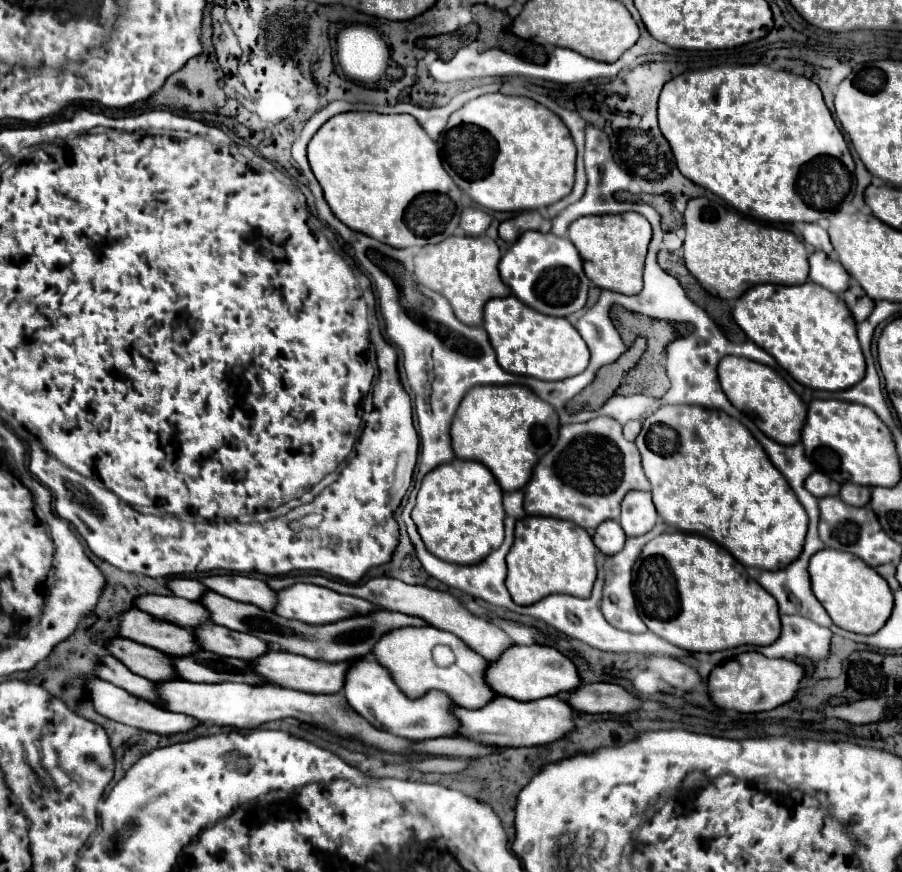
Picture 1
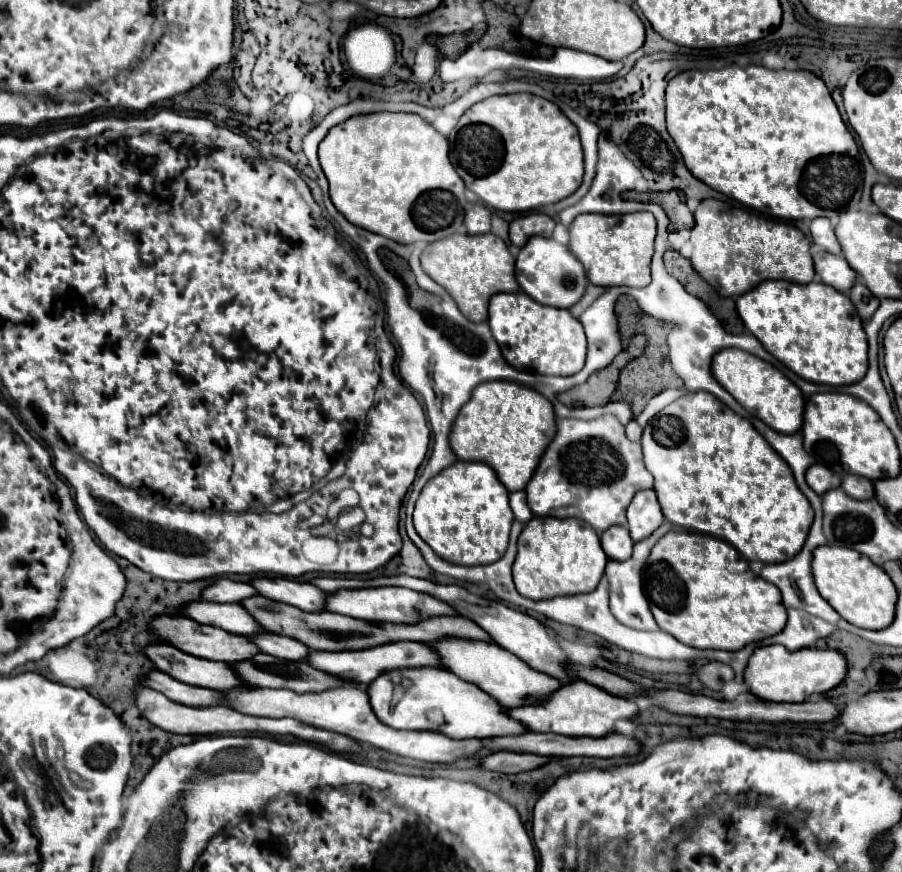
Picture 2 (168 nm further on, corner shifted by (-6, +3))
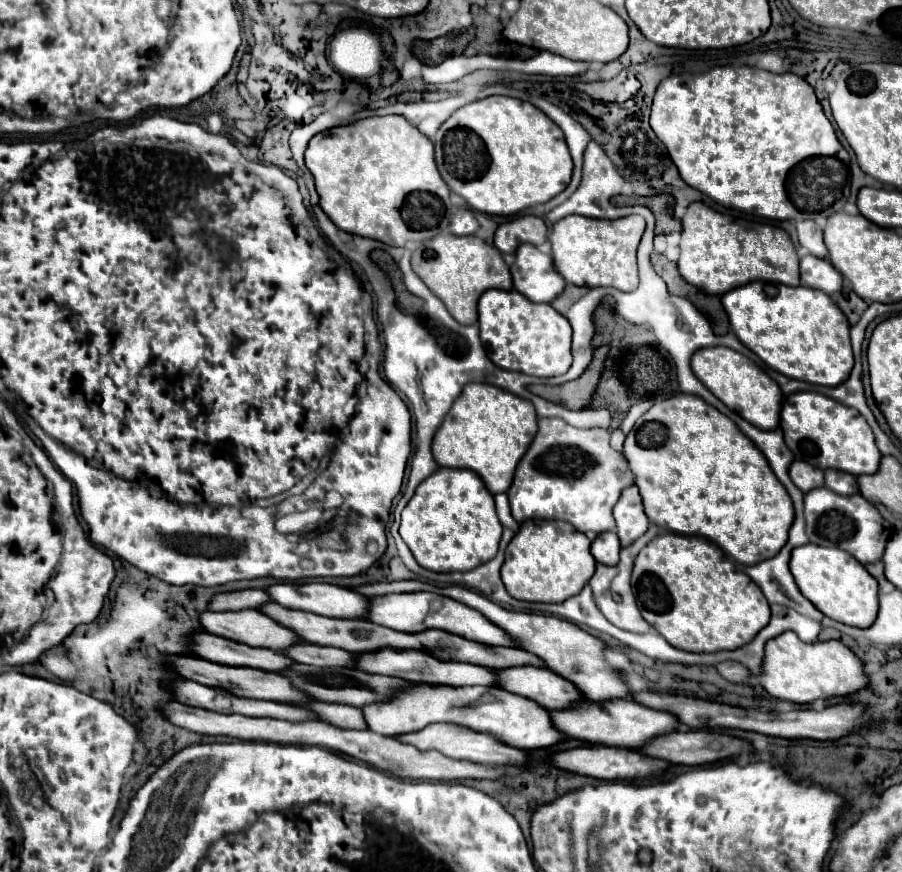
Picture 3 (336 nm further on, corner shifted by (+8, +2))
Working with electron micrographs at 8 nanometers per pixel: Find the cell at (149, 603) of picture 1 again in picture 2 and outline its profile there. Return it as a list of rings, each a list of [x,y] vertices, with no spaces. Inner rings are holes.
[[[194,601],[186,609],[182,609],[182,615],[184,617],[188,615],[198,623],[220,627],[228,633],[244,637],[252,637],[264,631],[262,625],[242,605],[218,605],[210,601]]]

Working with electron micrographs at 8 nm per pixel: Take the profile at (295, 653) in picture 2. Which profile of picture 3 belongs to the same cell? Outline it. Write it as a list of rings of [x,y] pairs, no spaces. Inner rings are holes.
[[[296,644],[290,646],[290,650],[284,652],[284,656],[292,658],[300,664],[312,664],[312,666],[350,666],[356,658],[356,654],[348,654],[340,648],[326,648],[316,644]]]

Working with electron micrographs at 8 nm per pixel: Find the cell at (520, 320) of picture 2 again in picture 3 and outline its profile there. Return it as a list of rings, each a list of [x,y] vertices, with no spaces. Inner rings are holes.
[[[486,290],[478,300],[480,340],[490,360],[504,368],[528,376],[550,378],[568,372],[570,354],[570,322],[550,304],[534,304],[516,290]]]

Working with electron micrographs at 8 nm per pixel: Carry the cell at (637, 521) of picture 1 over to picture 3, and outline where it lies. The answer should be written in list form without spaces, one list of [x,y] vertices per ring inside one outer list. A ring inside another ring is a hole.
[[[630,486],[624,490],[620,500],[614,506],[614,518],[618,526],[618,538],[622,546],[630,546],[636,538],[640,538],[648,528],[648,518],[642,508],[642,498],[638,494],[638,486]]]

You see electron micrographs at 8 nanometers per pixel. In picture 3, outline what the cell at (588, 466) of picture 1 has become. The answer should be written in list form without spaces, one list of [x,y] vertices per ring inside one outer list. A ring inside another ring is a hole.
[[[540,418],[538,432],[528,452],[520,460],[514,482],[508,490],[510,508],[512,508],[512,516],[516,518],[516,522],[524,522],[532,518],[546,518],[546,520],[570,522],[580,532],[600,534],[606,530],[616,530],[612,508],[618,502],[622,490],[634,484],[634,474],[628,468],[624,454],[612,450],[608,440],[610,440],[610,432],[604,428],[580,430],[580,428],[566,424],[562,418]]]

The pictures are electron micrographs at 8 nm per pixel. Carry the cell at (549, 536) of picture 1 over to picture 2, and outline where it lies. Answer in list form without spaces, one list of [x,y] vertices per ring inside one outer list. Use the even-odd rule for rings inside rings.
[[[534,517],[524,525],[518,539],[518,555],[514,561],[514,583],[520,595],[528,599],[552,599],[560,595],[574,595],[572,591],[590,593],[608,563],[600,547],[598,533],[580,519]]]

